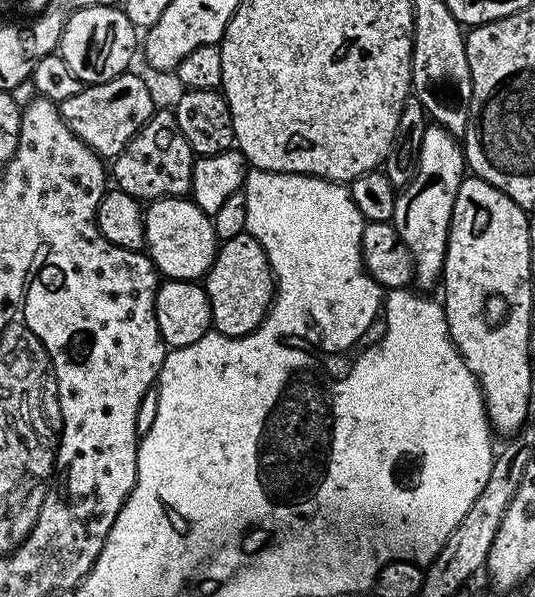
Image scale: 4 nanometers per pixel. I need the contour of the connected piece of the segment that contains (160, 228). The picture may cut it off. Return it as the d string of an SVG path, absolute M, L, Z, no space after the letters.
M189 197L155 198L145 207L145 253L154 261L154 269L163 279L198 282L205 279L218 255L219 240L214 231L214 220L204 213Z

